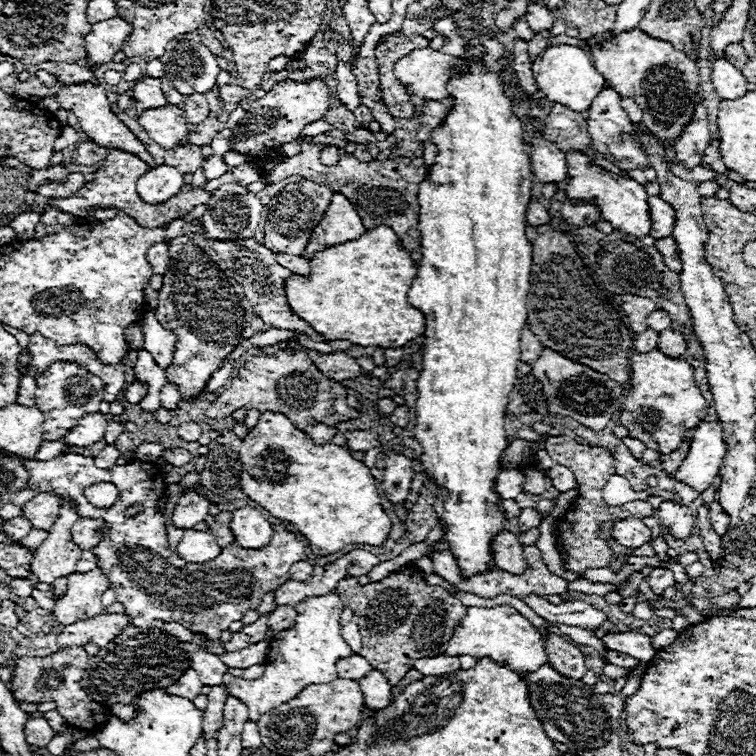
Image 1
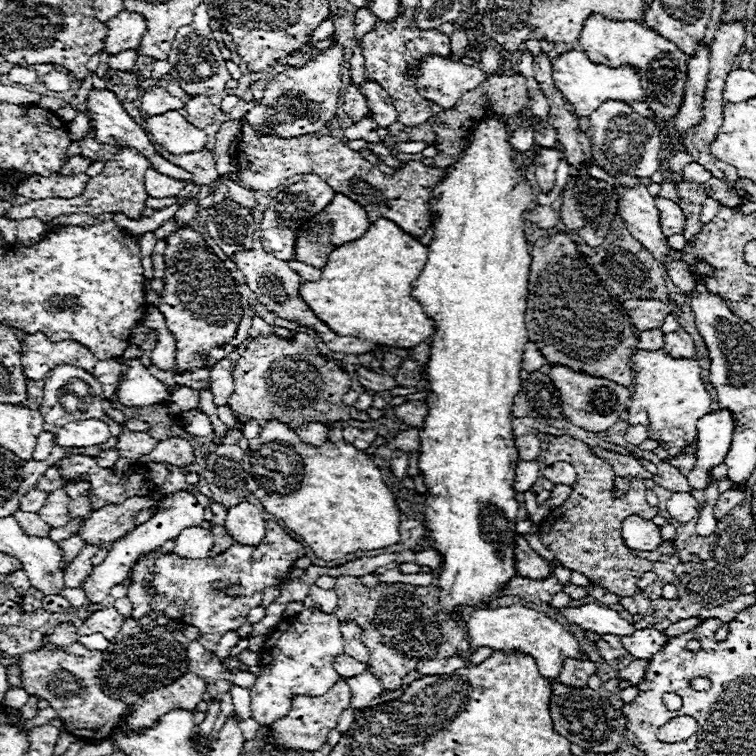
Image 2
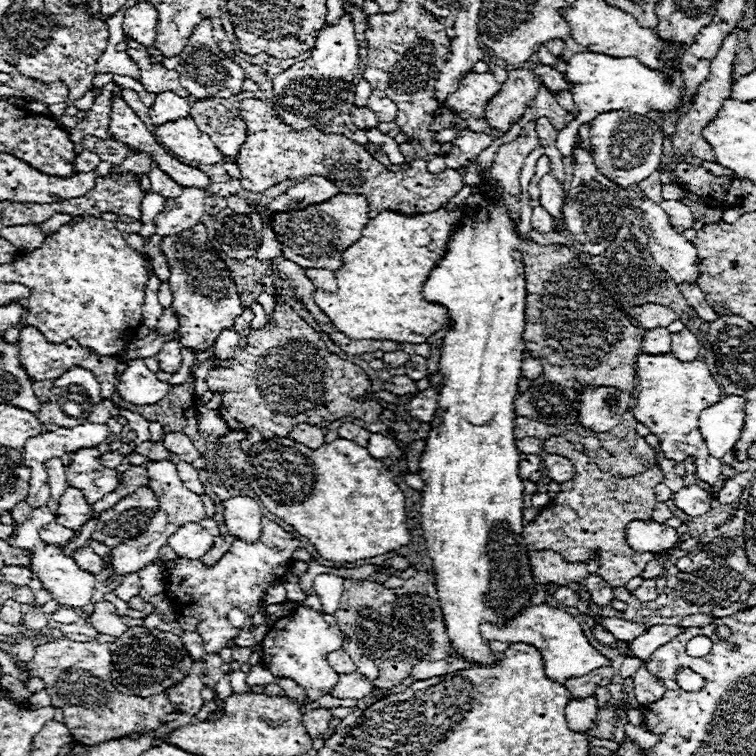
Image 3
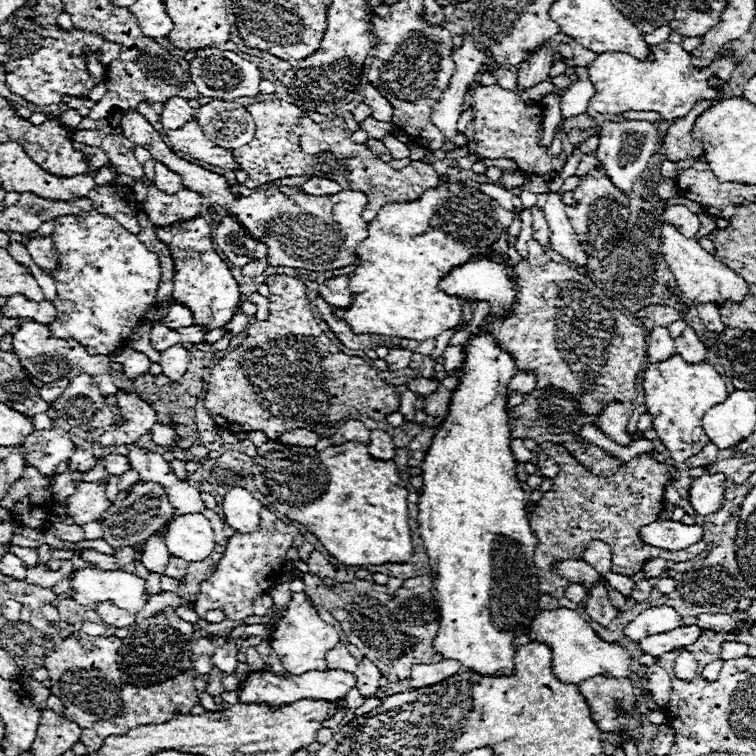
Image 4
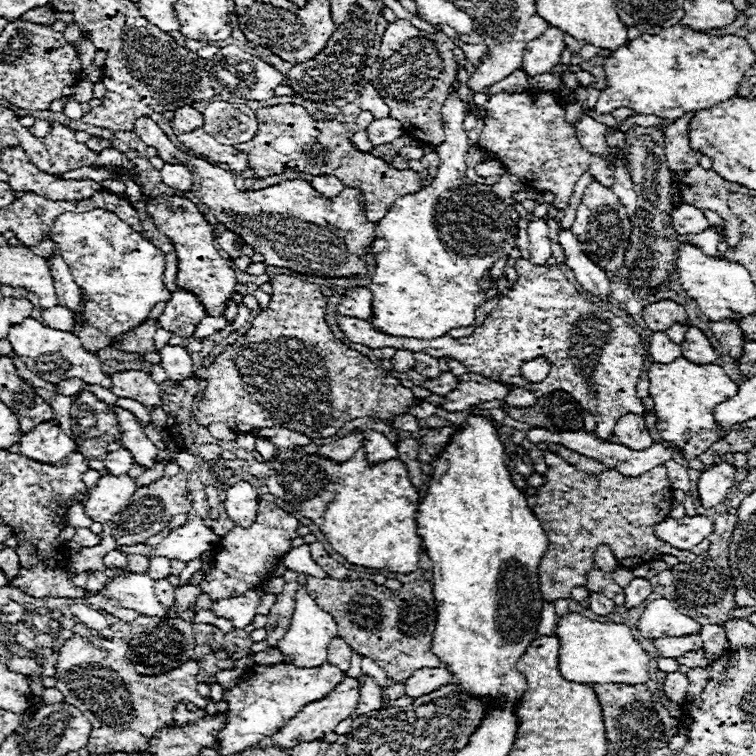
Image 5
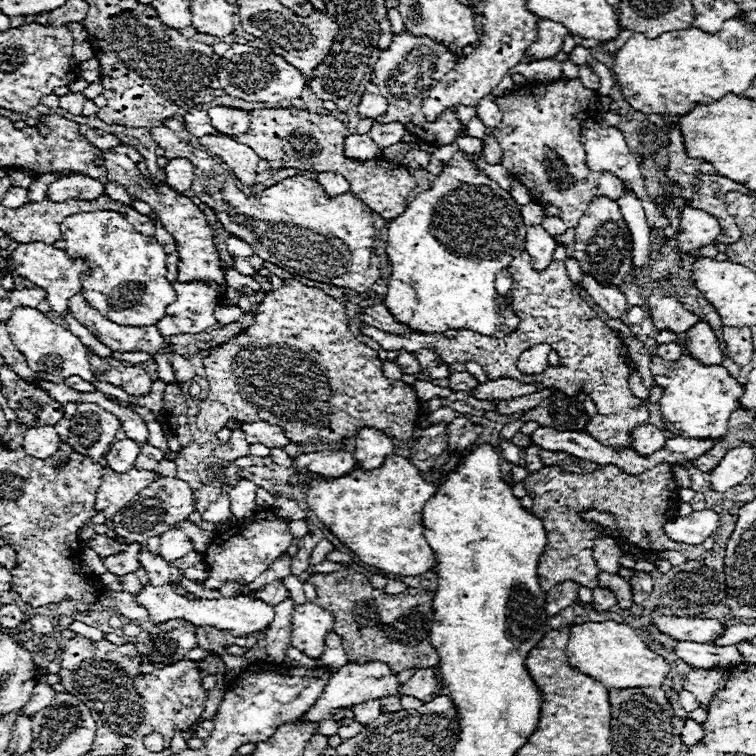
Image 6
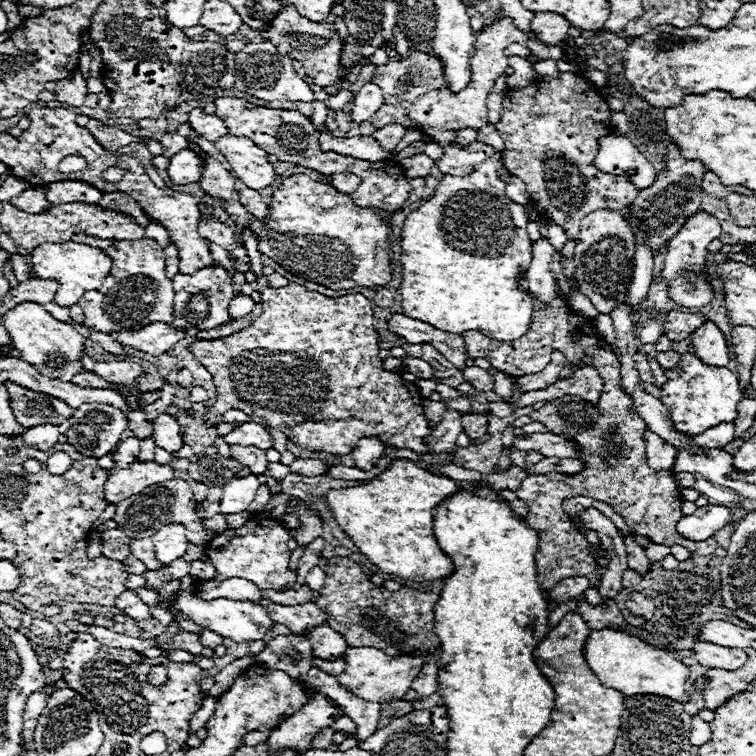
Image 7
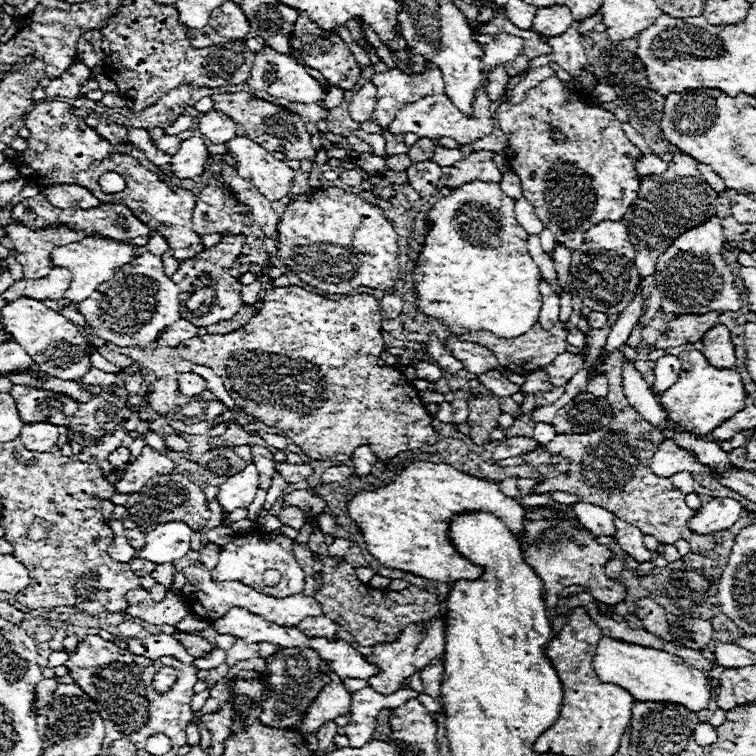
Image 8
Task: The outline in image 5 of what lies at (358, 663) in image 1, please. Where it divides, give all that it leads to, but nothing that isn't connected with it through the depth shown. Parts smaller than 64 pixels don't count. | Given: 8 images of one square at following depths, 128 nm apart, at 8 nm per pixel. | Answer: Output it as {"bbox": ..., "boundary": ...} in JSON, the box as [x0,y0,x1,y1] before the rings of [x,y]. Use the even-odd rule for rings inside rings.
{"bbox":[328,638,352,672],"boundary":[[[334,638],[328,646],[328,664],[338,666],[340,670],[346,672],[350,668],[350,660],[352,660],[350,646],[342,638]]]}

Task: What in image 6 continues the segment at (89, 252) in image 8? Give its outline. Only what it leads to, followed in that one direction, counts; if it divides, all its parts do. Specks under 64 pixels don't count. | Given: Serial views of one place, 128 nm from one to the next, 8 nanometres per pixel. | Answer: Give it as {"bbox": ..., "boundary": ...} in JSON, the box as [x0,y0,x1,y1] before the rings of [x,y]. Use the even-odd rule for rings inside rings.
{"bbox":[4,242,88,312],"boundary":[[[34,242],[34,244],[18,244],[18,248],[10,254],[10,262],[6,264],[4,272],[12,272],[12,276],[20,276],[30,280],[34,286],[46,292],[46,302],[54,312],[68,310],[68,298],[82,290],[80,272],[86,272],[88,266],[82,260],[70,260],[64,250],[56,250],[50,244]]]}

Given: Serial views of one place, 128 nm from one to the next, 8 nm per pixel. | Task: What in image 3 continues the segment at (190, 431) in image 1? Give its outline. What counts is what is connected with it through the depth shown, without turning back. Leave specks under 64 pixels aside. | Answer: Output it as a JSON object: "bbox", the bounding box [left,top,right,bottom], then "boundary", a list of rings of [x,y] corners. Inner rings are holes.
{"bbox":[196,402,228,436],"boundary":[[[198,402],[198,406],[196,406],[196,420],[198,420],[198,430],[200,432],[206,432],[210,436],[224,436],[224,434],[228,434],[228,426],[222,420],[220,412],[206,408],[202,402]]]}

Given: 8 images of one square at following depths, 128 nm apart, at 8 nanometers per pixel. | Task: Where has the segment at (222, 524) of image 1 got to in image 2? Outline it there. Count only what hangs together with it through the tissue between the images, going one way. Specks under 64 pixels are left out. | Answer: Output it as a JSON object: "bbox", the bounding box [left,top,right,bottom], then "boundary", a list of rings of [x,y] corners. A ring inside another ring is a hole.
{"bbox":[210,526,234,556],"boundary":[[[212,526],[210,528],[212,534],[214,534],[214,550],[210,550],[210,556],[216,556],[216,554],[222,554],[226,548],[230,548],[234,544],[234,538],[226,532],[224,526]]]}

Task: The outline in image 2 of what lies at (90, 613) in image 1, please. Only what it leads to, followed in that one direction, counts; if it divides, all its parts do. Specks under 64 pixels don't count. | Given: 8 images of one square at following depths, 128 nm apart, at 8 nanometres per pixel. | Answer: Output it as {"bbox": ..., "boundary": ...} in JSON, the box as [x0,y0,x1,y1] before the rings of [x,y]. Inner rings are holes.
{"bbox":[80,490,204,604],"boundary":[[[182,490],[164,496],[162,510],[156,512],[146,524],[142,524],[136,530],[132,530],[126,538],[122,538],[120,542],[116,542],[114,548],[108,552],[106,560],[102,564],[98,564],[98,566],[92,568],[92,572],[88,574],[86,582],[80,588],[86,592],[86,598],[92,604],[106,604],[110,588],[116,586],[116,584],[122,584],[122,580],[128,578],[128,574],[130,574],[130,570],[132,570],[132,566],[134,566],[134,562],[138,560],[140,554],[146,554],[146,552],[152,552],[156,548],[160,548],[166,540],[176,538],[184,528],[200,526],[202,522],[204,522],[204,508],[198,504],[196,496],[192,496],[188,492],[182,492]]]}

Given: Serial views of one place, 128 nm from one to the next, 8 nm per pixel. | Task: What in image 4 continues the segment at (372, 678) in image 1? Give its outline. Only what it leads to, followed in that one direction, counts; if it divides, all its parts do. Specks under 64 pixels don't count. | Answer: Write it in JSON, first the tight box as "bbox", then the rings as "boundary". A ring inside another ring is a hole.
{"bbox":[240,670,358,706],"boundary":[[[328,670],[328,672],[306,672],[302,676],[292,676],[284,674],[284,678],[274,676],[272,672],[252,672],[240,690],[240,702],[264,702],[270,706],[282,706],[282,704],[292,704],[302,698],[316,698],[316,700],[338,700],[346,698],[350,688],[356,688],[358,678],[350,672],[344,670]]]}

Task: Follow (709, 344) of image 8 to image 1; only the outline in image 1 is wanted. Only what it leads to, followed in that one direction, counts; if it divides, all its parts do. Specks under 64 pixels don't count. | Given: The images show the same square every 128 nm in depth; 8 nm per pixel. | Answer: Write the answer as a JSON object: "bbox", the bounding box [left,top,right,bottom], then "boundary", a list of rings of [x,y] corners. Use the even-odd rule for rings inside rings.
{"bbox":[658,330,686,358],"boundary":[[[662,330],[658,338],[658,350],[670,358],[680,358],[686,352],[686,342],[678,330]]]}

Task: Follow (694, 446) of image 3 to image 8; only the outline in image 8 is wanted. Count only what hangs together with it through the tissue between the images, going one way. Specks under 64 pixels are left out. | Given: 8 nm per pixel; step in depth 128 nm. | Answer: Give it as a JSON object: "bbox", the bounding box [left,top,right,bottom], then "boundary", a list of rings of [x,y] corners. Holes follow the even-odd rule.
{"bbox":[660,350,744,436],"boundary":[[[698,350],[682,352],[682,374],[674,386],[664,390],[660,394],[660,404],[668,412],[670,420],[678,424],[682,430],[698,434],[698,436],[708,436],[710,430],[720,426],[722,422],[730,420],[736,412],[744,408],[744,384],[742,378],[736,370],[728,368],[714,368],[706,356]]]}

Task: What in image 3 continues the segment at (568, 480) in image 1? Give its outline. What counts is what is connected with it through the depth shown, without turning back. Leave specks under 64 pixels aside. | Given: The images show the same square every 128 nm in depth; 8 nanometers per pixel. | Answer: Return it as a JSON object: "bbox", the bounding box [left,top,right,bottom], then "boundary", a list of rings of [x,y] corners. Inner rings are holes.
{"bbox":[542,454,574,484],"boundary":[[[542,454],[542,474],[548,476],[550,480],[562,484],[562,482],[574,478],[574,466],[568,462],[568,458]]]}

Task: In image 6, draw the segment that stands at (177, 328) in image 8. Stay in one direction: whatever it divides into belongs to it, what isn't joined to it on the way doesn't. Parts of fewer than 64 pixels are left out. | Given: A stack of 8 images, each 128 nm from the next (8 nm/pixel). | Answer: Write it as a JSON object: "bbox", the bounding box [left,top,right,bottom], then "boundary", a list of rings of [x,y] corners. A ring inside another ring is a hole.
{"bbox":[68,292,166,354],"boundary":[[[80,292],[68,300],[68,310],[74,314],[74,318],[78,318],[78,322],[82,322],[100,342],[106,342],[106,346],[110,346],[112,350],[156,354],[160,348],[166,346],[164,336],[158,332],[156,326],[118,326],[98,314],[82,298]]]}

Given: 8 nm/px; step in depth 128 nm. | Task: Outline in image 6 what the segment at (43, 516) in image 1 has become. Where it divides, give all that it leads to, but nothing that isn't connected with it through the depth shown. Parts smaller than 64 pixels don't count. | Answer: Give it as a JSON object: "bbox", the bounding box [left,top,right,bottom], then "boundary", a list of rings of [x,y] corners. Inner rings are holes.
{"bbox":[94,466,160,520],"boundary":[[[106,466],[102,484],[98,486],[98,496],[94,500],[94,510],[102,512],[108,520],[112,520],[118,510],[126,508],[140,490],[144,490],[146,486],[150,486],[150,482],[158,478],[160,476],[156,472],[146,470],[130,470],[126,474],[114,474],[114,470]]]}

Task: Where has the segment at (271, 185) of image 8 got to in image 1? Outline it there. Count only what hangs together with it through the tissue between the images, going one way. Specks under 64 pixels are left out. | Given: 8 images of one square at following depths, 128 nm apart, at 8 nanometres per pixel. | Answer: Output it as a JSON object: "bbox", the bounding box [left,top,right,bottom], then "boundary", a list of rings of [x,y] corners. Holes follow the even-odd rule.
{"bbox":[138,104,188,148],"boundary":[[[174,104],[162,108],[148,108],[138,116],[138,124],[150,134],[154,142],[164,148],[174,148],[188,134],[184,110]]]}

